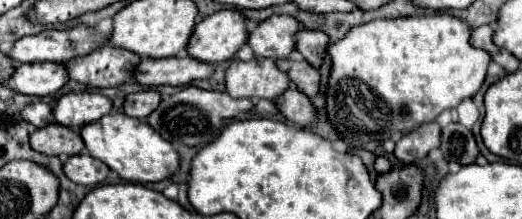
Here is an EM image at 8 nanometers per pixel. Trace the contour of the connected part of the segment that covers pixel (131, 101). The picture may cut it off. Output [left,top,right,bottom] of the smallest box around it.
[124,89,160,119]

